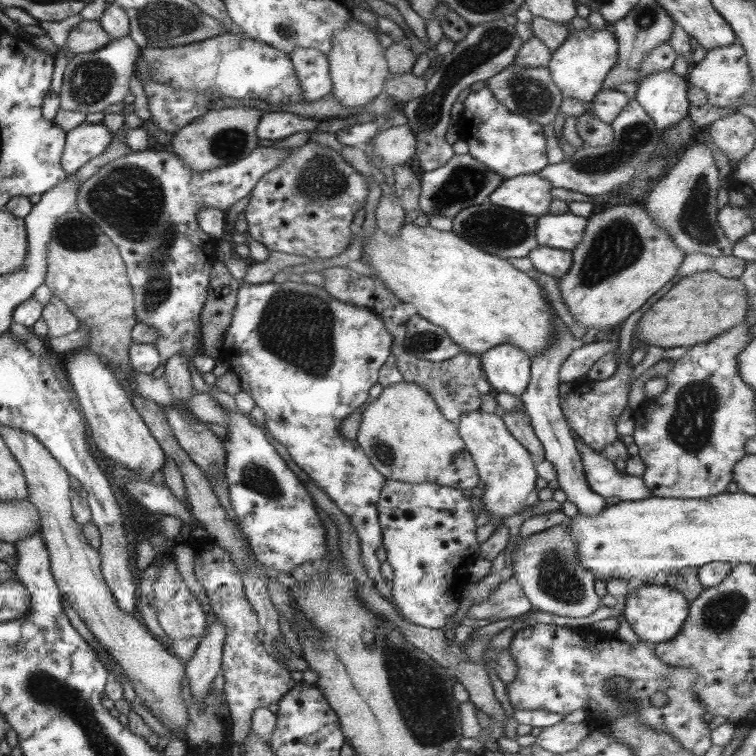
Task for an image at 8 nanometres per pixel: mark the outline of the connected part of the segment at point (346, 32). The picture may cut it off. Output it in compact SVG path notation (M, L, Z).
M351 16L346 27L335 31L328 53L328 73L332 84L332 95L345 108L357 108L373 100L384 88L388 74L384 48L371 29Z

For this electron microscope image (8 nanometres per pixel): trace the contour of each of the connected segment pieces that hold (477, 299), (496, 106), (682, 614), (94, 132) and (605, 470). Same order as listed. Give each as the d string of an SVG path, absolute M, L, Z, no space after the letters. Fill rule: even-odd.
M404 224L399 228L399 232L395 236L385 236L378 228L375 228L371 232L371 236L367 236L363 240L363 246L361 250L361 255L372 270L373 279L377 283L381 283L393 297L397 298L397 301L406 304L411 304L416 313L424 318L427 322L431 324L436 324L438 327L443 328L449 338L458 344L463 351L466 353L471 353L474 355L480 355L485 351L488 351L492 346L497 346L503 343L507 343L521 349L525 354L531 358L533 355L539 354L541 351L546 349L550 338L552 337L552 318L550 318L549 305L547 305L547 300L545 296L542 295L541 287L533 280L529 278L527 274L515 269L511 264L507 263L505 259L499 258L498 256L490 255L489 253L479 250L479 248L473 247L471 244L467 244L465 240L461 239L461 236L457 236L455 232L440 232L431 226L415 226L415 224Z
M488 88L470 92L464 102L458 123L459 137L468 144L469 156L485 166L501 180L536 174L547 166L545 136L540 124L506 109L499 104Z
M637 584L625 595L621 617L629 624L639 641L649 644L665 643L677 636L688 613L688 600L684 595L666 584Z
M83 121L66 132L65 147L60 156L61 169L65 175L77 173L90 158L101 154L106 149L112 133L102 123Z
M569 429L569 433L579 453L588 487L595 494L603 498L613 496L621 501L643 500L652 496L641 477L619 472L605 456L587 449L573 430Z

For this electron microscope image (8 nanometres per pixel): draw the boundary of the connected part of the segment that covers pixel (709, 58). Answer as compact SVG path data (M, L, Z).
M738 43L709 49L698 63L689 67L685 79L693 86L699 87L706 94L707 107L741 105L742 94L750 87L750 74L744 50Z

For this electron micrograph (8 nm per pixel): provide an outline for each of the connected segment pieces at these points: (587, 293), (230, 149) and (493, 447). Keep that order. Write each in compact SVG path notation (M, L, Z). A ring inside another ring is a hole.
M640 204L613 206L589 215L583 237L570 253L570 267L558 278L559 297L576 324L585 329L598 328L601 334L625 321L631 313L643 306L645 300L659 290L659 286L667 284L675 276L678 264L687 258L673 245L665 231L652 224Z
M251 107L211 109L173 132L171 150L183 161L183 166L193 172L207 172L213 168L229 166L256 147L256 128L261 114L263 113Z
M479 409L461 413L456 423L458 435L469 451L476 466L479 480L483 482L483 497L476 505L485 505L492 512L489 522L502 525L501 516L511 516L538 501L535 488L537 479L534 460L530 454L509 434L499 412L485 413Z

